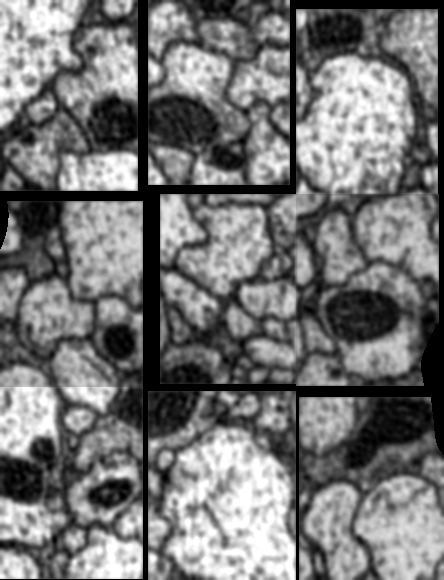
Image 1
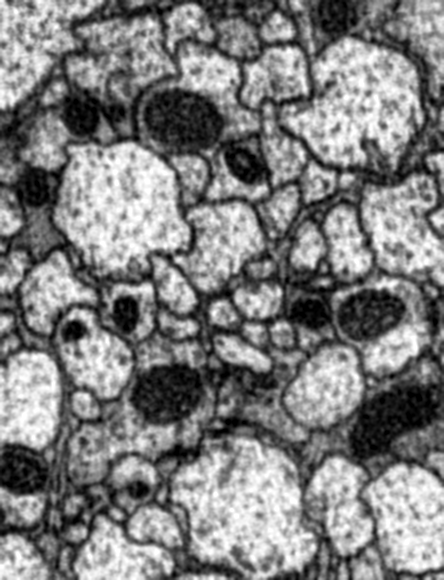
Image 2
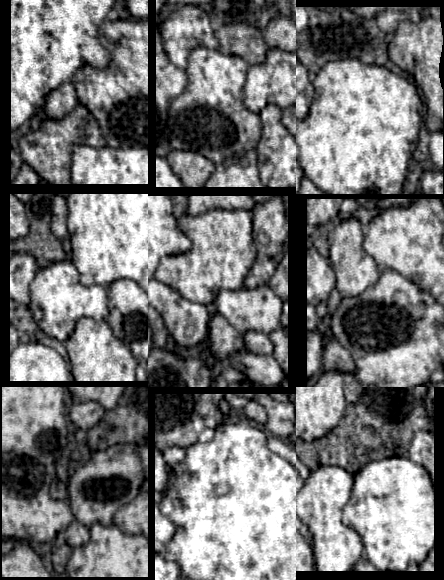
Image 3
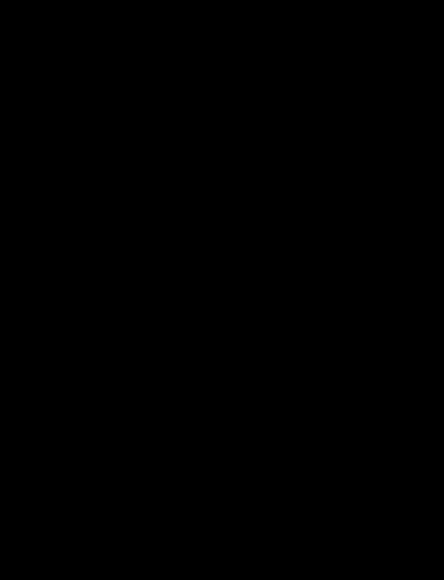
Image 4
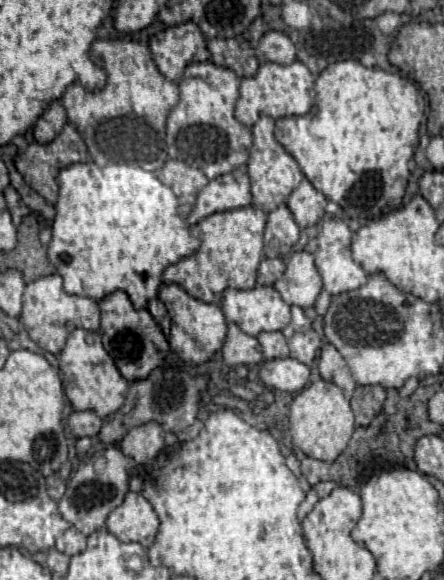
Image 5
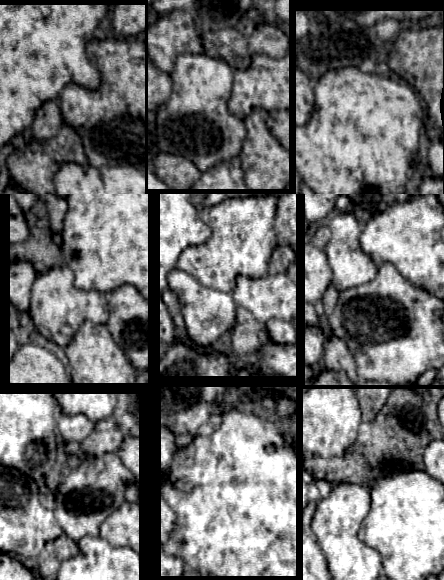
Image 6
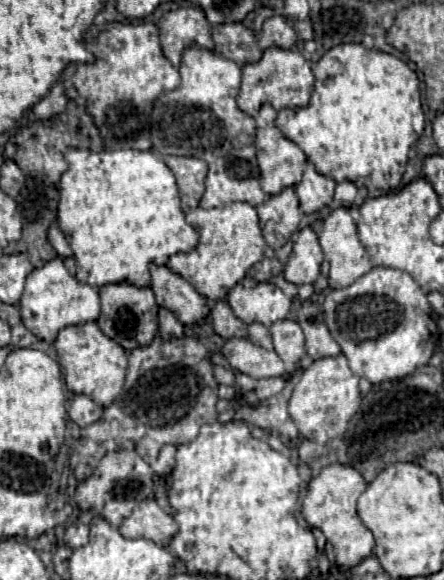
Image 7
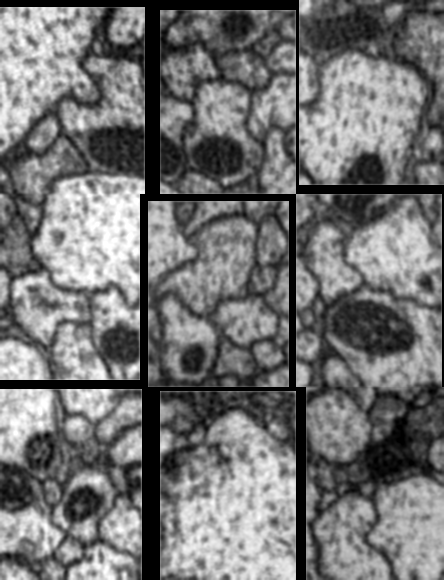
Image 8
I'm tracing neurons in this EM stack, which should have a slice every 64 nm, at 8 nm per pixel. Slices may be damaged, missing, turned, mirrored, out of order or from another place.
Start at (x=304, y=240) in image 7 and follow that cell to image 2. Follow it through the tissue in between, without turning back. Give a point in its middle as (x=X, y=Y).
(x=309, y=247)

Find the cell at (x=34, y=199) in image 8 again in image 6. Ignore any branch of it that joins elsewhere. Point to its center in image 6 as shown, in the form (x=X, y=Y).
(x=35, y=170)

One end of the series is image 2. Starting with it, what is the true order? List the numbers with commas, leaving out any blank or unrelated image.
2, 7, 1, 3, 6, 5, 8

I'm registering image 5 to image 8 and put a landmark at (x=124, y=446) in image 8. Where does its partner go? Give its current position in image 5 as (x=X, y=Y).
(x=132, y=439)

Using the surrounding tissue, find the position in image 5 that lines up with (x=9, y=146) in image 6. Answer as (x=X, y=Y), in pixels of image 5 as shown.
(x=13, y=141)

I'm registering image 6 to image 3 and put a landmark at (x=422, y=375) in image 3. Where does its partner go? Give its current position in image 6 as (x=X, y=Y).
(x=419, y=367)

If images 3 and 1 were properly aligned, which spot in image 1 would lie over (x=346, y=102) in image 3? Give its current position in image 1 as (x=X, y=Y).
(x=342, y=101)

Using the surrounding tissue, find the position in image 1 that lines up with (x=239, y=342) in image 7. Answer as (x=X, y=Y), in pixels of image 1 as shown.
(x=251, y=335)

